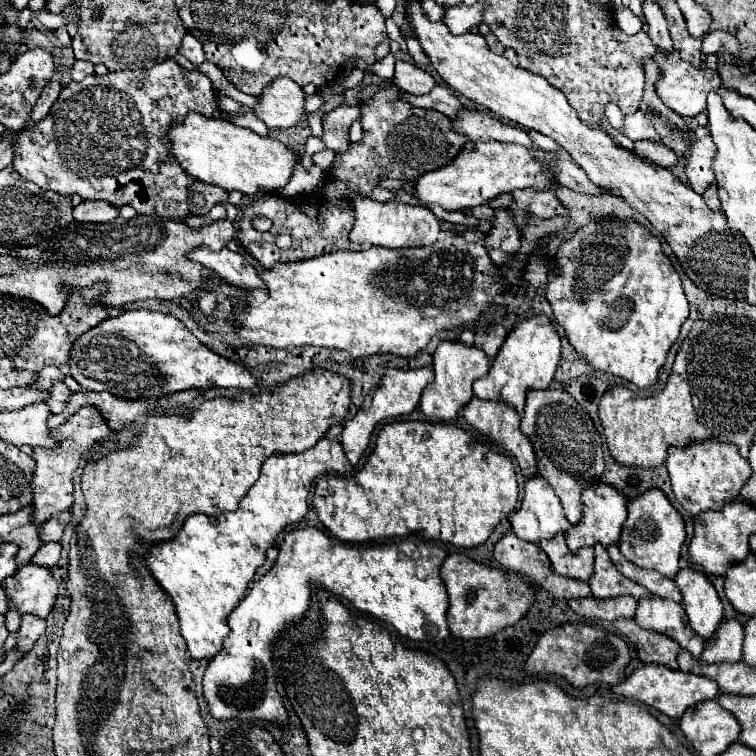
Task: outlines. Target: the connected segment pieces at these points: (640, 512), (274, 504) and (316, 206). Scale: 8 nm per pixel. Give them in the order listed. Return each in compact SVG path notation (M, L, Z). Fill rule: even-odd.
M650 489L648 493L644 493L644 497L636 497L636 501L628 503L628 519L622 527L618 547L628 561L636 563L636 567L652 569L668 579L674 579L680 569L678 561L684 539L686 531L682 515L670 505L670 501L664 493L660 493L660 489Z
M324 437L324 439L320 439L320 441L316 443L316 447L308 449L308 451L304 451L304 453L274 453L274 455L270 455L270 457L262 463L260 479L252 485L252 489L250 489L250 491L246 493L246 497L240 501L240 507L238 507L236 511L232 511L232 513L226 511L226 513L222 513L222 515L218 515L218 517L210 517L210 515L192 515L192 517L188 517L188 519L184 521L184 527L180 529L180 533L176 535L176 539L158 543L158 545L154 545L154 549L152 549L152 547L148 549L148 555L146 555L148 569L152 571L154 579L162 585L162 589L172 597L172 601L174 601L174 605L176 605L176 613L178 613L178 617L180 617L180 633L182 633L182 637L186 639L186 645L188 645L188 651L190 651L192 659L214 659L216 653L222 649L224 637L230 633L230 627L228 627L228 621L226 621L226 619L228 619L230 611L238 605L238 601L242 601L242 597L246 595L248 583L252 581L252 577L254 577L254 573L258 571L258 567L264 565L264 561L266 561L266 551L268 551L272 545L278 543L280 533L284 533L286 527L290 527L290 525L296 523L296 521L302 521L302 517L306 515L306 511L308 511L308 509L306 509L306 495L308 495L308 491L310 491L310 487L312 487L314 477L320 477L322 473L332 473L332 471L336 471L338 475L346 475L346 473L352 471L352 465L348 463L348 459L346 459L346 455L344 455L344 451L342 451L338 439L334 439L334 437Z
M388 83L382 85L372 99L360 105L364 139L360 143L352 143L346 153L336 157L334 169L328 175L330 179L326 179L326 183L304 201L304 207L268 193L244 211L238 239L262 263L262 267L272 269L276 263L296 263L340 249L352 249L352 243L348 241L348 233L354 225L354 213L350 207L352 197L368 197L382 175L398 181L414 181L422 173L448 165L458 155L468 139L452 129L452 119L436 113L434 109L408 105L400 93L404 93L400 87ZM254 217L272 219L272 229L266 233L256 231L252 225ZM282 231L292 237L292 245L288 249L280 249L276 245L276 239Z

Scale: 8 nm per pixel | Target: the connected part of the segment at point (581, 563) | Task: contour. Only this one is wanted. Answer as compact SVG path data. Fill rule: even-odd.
M560 533L552 541L542 541L540 549L548 555L552 569L558 575L578 579L584 583L590 581L594 573L594 549L592 547L584 547L578 553L570 553L564 541L564 533Z

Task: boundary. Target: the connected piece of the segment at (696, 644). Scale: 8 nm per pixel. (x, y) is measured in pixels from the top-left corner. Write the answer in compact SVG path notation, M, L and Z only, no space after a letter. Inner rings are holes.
M660 597L640 599L634 621L646 631L656 631L674 639L682 649L690 651L694 657L700 657L704 649L704 639L700 639L690 629L688 617L680 603L664 601Z

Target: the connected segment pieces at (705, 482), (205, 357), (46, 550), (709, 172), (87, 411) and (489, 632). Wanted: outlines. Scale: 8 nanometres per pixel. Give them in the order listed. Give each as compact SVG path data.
M698 441L688 445L686 449L670 447L666 467L670 473L670 485L678 499L678 503L696 517L708 509L722 509L726 499L736 501L740 497L740 489L750 477L750 465L744 457L740 457L738 447L720 441Z
M128 309L80 335L70 355L70 375L86 391L108 391L122 399L158 399L186 389L260 385L244 363L230 361L200 343L180 319L148 309Z
M44 543L36 551L36 557L32 557L32 561L44 567L54 567L60 561L60 551L62 551L60 543Z
M706 137L700 141L692 141L688 153L684 155L684 159L686 159L684 173L688 177L690 187L700 195L714 181L714 169L712 169L714 153L716 153L714 141L710 137Z
M82 407L74 415L68 417L68 421L50 433L54 439L58 439L58 445L54 449L34 449L36 469L34 469L34 519L36 523L48 521L54 513L68 511L74 503L72 497L72 475L80 467L80 463L86 463L86 457L94 451L96 443L102 443L106 439L116 441L118 435L108 427L104 417L94 407Z
M452 553L444 559L440 567L440 577L448 593L446 621L448 621L450 633L458 639L492 637L498 631L512 627L534 601L534 593L516 573L510 575L510 571L480 565L462 553Z

